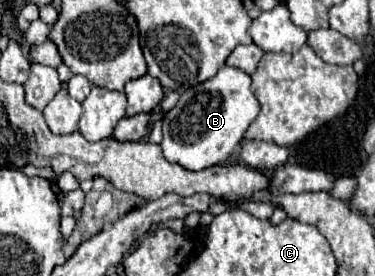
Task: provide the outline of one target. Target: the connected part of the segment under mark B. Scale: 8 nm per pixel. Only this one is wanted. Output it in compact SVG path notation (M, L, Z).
M223 66L219 72L187 88L177 106L163 116L163 156L171 164L179 164L187 170L203 170L225 162L241 144L249 124L259 114L259 102L251 92L251 76L239 68Z

